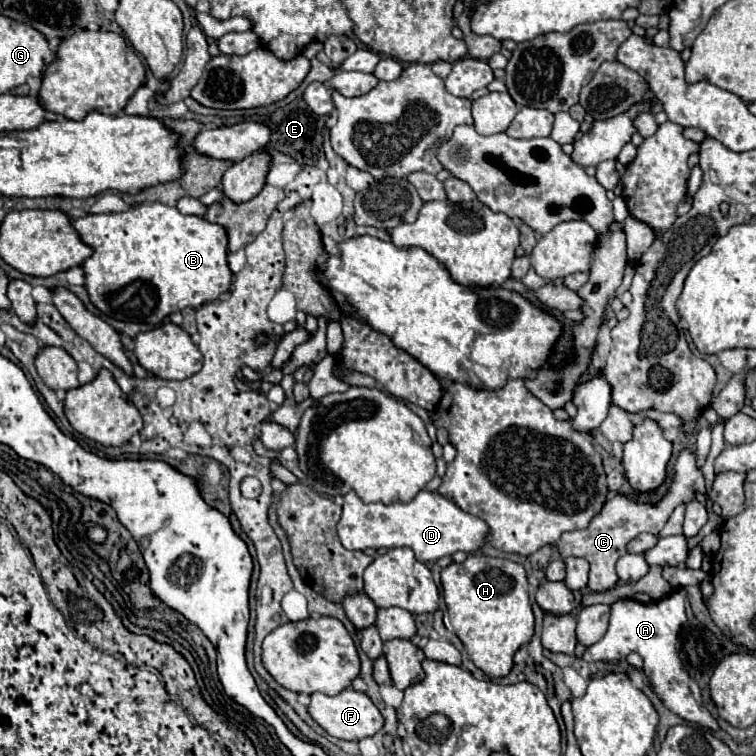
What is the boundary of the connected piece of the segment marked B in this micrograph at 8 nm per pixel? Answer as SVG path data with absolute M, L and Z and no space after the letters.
M139 203L121 213L89 213L71 225L93 249L93 255L81 265L85 289L91 303L107 317L161 325L167 315L215 301L231 289L227 233L203 217L183 215L177 207L161 203Z

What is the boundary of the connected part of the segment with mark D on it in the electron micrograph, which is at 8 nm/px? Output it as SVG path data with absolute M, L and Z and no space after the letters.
M353 491L347 493L343 503L343 515L337 523L337 533L347 549L395 549L395 547L409 547L413 549L417 561L429 563L437 561L445 555L453 555L455 551L473 553L479 551L487 543L489 527L479 517L473 517L465 511L461 511L451 499L445 499L439 493L421 491L413 501L409 503L363 503Z

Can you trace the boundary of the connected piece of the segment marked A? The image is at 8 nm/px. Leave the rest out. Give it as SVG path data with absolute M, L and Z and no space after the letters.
M683 587L673 589L667 597L653 601L653 603L639 603L633 599L619 599L611 605L611 617L609 617L609 629L605 637L591 645L583 659L585 661L617 661L625 659L629 653L637 653L643 657L643 673L649 677L651 689L659 695L663 705L679 715L685 721L699 723L703 727L709 727L713 731L719 729L717 721L711 717L711 713L703 707L703 703L697 699L697 683L689 677L685 671L685 665L677 653L677 633L681 625L687 621L685 615L685 601L687 591Z

